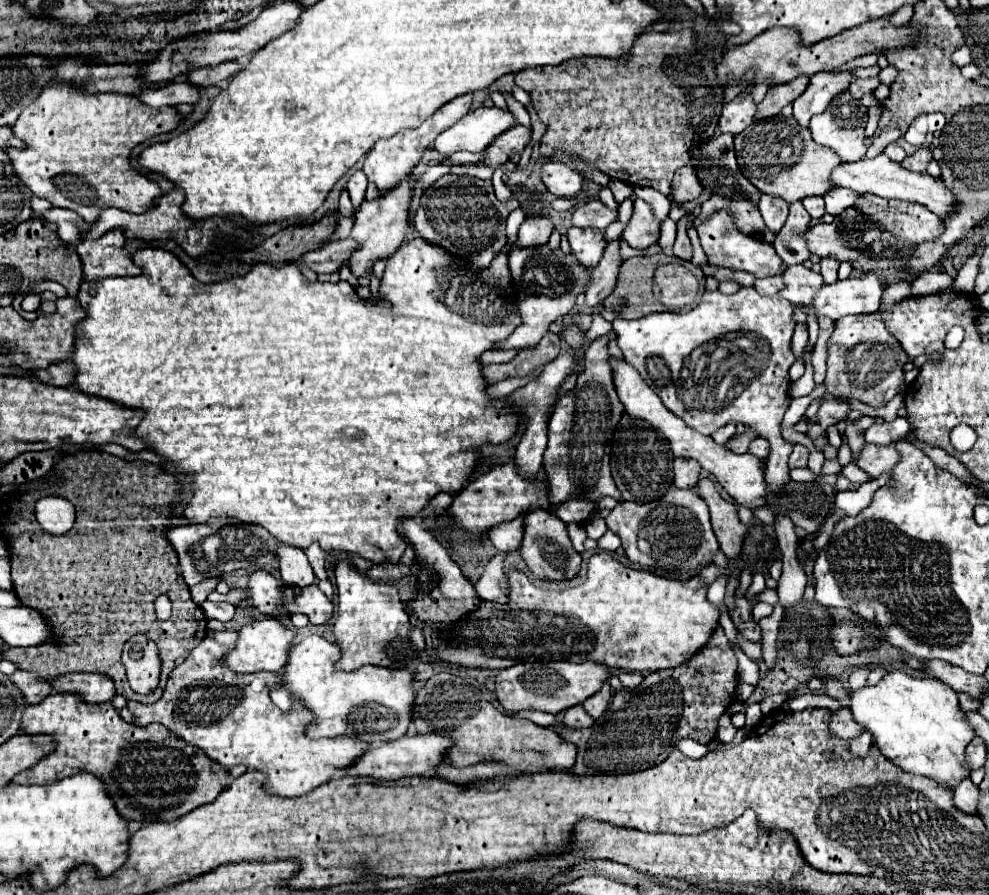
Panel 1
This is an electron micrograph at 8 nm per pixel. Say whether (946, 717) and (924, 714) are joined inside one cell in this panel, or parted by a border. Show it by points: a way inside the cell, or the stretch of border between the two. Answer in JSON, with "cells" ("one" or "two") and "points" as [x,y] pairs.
{"cells":"one","points":[[935,712]]}

